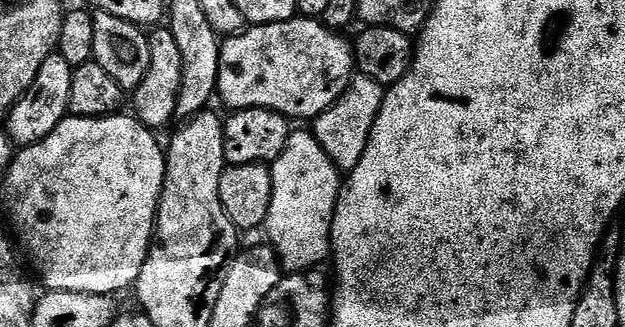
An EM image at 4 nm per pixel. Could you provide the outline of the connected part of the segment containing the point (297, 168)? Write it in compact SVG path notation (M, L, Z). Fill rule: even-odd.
M299 129L292 130L285 149L269 170L273 197L265 224L266 242L279 256L284 272L302 273L318 268L331 255L331 226L341 190L341 172L314 134Z

